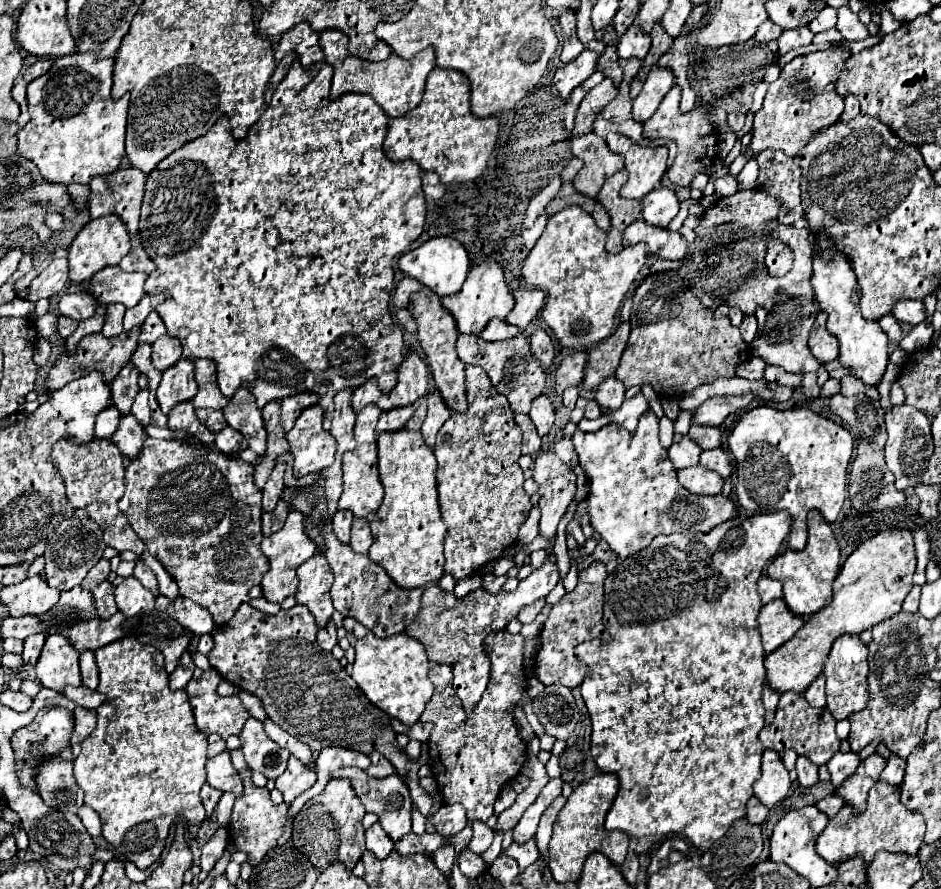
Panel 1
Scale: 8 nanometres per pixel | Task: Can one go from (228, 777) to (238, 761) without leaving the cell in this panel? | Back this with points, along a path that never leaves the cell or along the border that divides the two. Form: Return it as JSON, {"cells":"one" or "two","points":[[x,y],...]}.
{"cells":"two","points":[[229,752],[231,761],[239,772],[244,785],[243,793],[236,796]]}

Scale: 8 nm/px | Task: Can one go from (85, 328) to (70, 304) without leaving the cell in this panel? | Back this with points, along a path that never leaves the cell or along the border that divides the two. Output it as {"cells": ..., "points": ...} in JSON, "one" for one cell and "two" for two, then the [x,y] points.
{"cells":"two","points":[[78,322],[93,317],[100,304]]}

